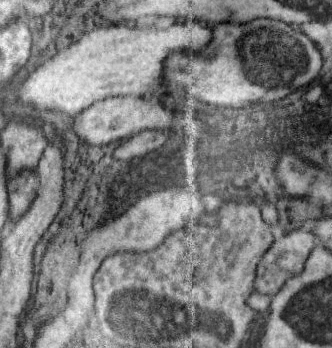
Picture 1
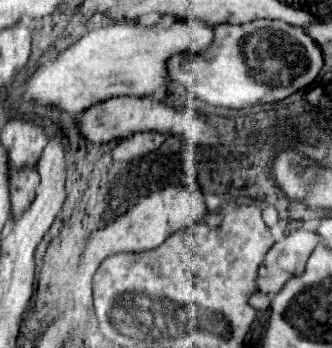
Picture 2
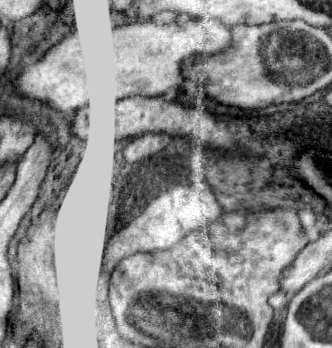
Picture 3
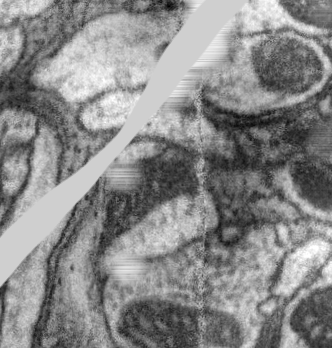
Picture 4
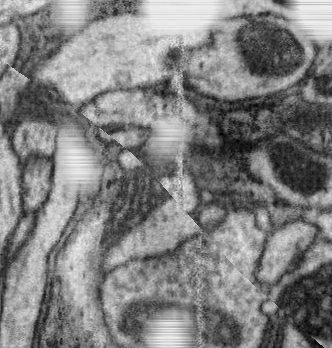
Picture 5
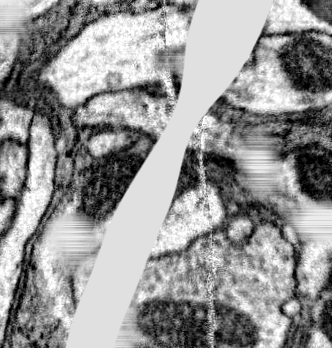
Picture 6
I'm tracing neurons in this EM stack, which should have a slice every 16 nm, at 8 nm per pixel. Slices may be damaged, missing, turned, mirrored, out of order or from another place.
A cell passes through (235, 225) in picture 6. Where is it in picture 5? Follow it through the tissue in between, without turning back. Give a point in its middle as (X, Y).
(210, 214)

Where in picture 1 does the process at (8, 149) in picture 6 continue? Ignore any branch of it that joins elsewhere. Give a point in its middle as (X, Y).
(22, 190)

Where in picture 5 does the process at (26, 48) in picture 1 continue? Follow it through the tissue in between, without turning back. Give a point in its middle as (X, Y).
(7, 40)

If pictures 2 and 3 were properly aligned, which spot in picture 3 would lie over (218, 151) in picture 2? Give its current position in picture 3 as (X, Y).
(229, 151)

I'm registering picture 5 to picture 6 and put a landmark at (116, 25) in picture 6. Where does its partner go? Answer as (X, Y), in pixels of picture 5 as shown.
(126, 23)

